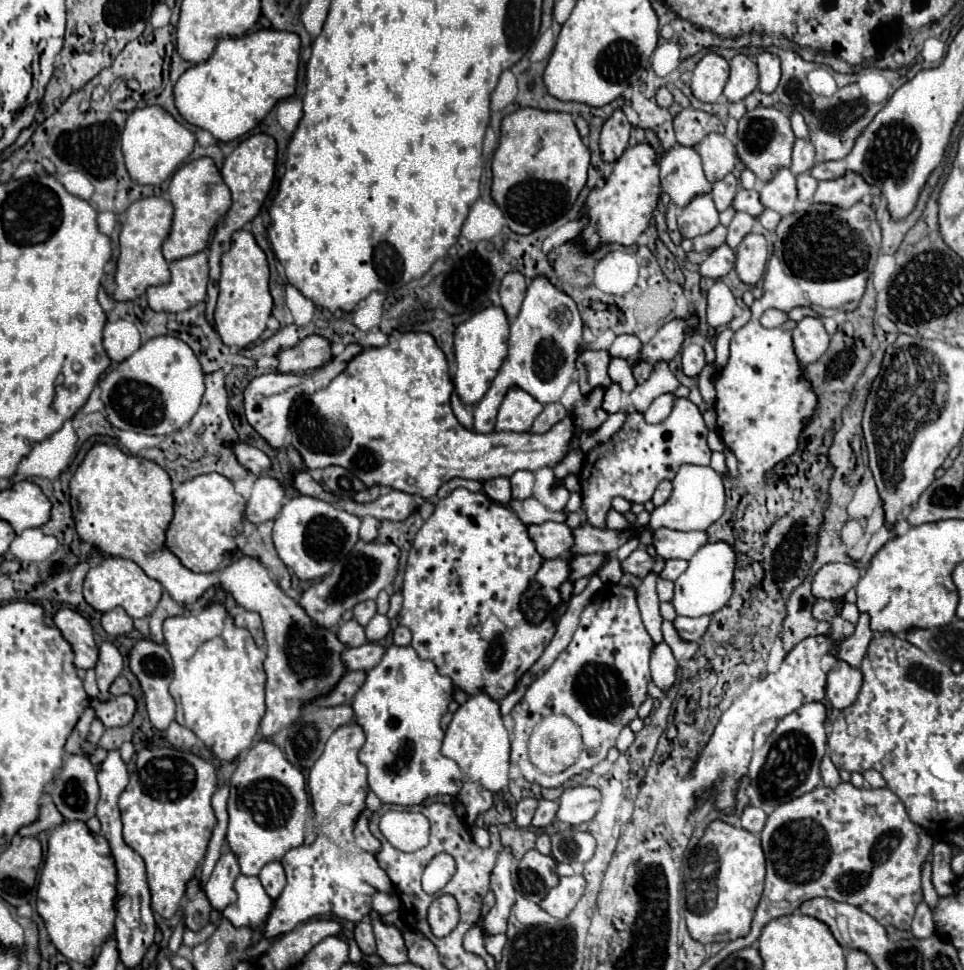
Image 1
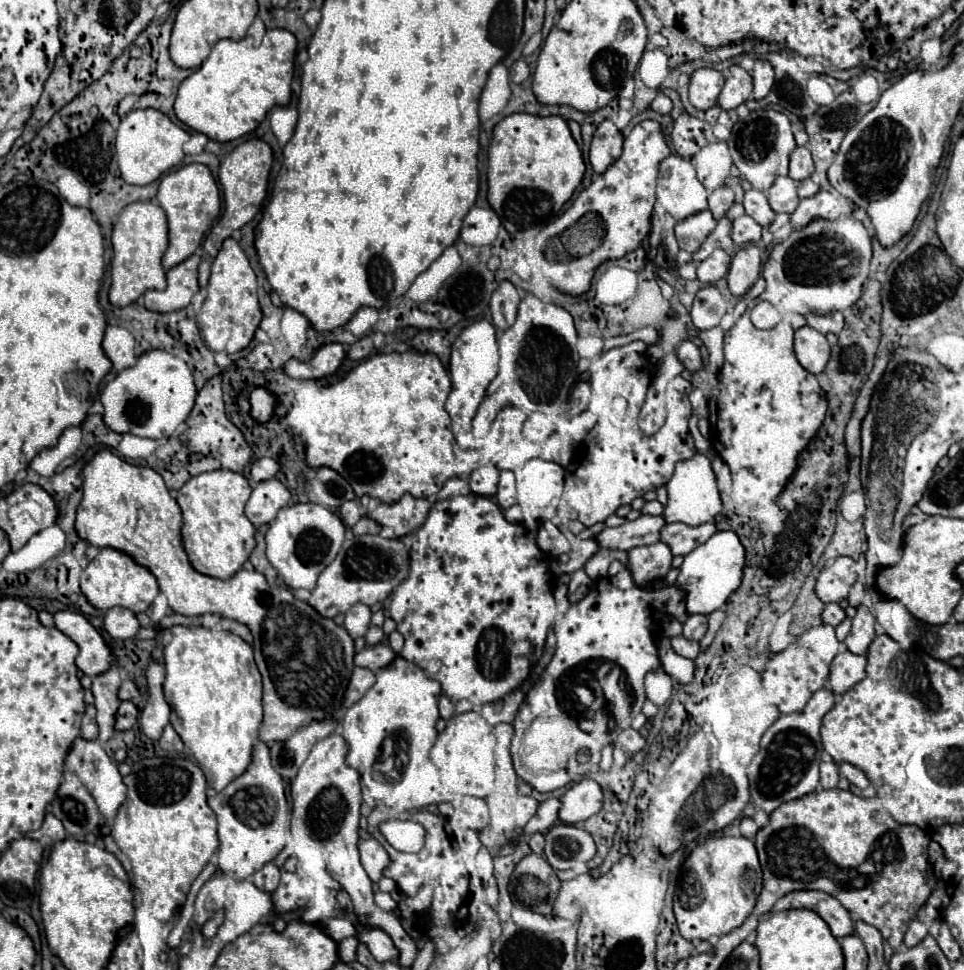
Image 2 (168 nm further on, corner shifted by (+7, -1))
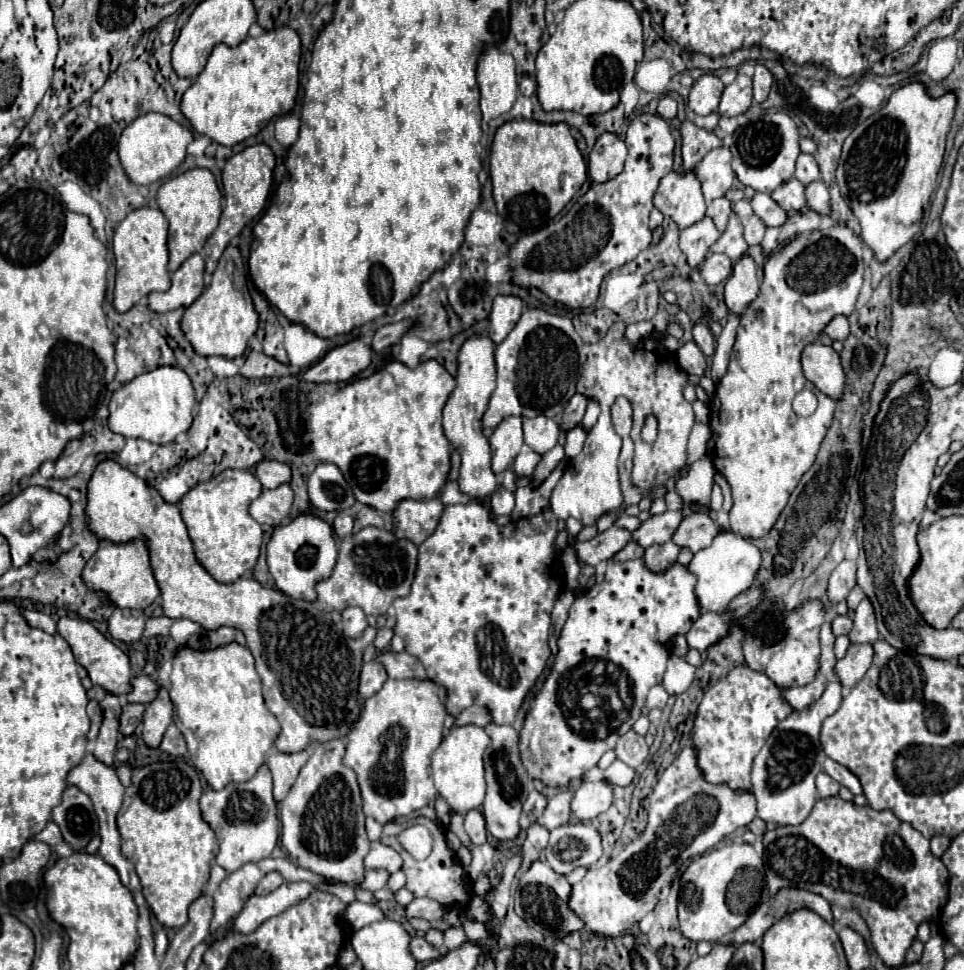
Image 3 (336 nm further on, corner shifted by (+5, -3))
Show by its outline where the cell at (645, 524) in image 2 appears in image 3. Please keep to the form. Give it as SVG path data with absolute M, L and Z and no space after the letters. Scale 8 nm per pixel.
M665 511L661 515L653 515L631 533L631 539L643 549L653 543L665 543L671 539L681 519L683 519L681 511Z

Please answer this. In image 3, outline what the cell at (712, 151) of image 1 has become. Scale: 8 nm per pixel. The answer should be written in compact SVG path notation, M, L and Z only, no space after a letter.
M727 147L709 151L695 167L695 175L701 181L701 189L707 201L723 197L735 181L735 171L731 169L731 151Z

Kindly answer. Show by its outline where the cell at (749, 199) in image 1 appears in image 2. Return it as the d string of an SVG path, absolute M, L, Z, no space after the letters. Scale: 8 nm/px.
M757 189L745 191L745 195L743 195L743 207L745 207L745 213L749 217L753 217L761 227L767 227L773 221L773 217L775 217L773 209L769 207L769 201L767 201L765 193L757 191Z

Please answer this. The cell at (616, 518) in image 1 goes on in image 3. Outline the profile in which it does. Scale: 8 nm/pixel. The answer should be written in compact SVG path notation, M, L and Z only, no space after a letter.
M621 515L621 517L617 517L615 519L615 525L619 527L619 529L627 529L627 531L635 531L637 527L639 527L639 519L637 517L629 517L629 515Z

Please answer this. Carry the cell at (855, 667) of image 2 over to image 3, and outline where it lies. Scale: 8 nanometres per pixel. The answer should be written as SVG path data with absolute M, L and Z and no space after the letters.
M849 645L843 659L835 665L835 675L839 677L843 687L855 687L873 661L873 647L871 645Z

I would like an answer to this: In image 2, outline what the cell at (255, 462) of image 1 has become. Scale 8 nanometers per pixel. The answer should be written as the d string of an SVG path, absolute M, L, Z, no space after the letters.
M261 457L255 459L255 463L251 465L251 477L255 481L263 481L263 479L271 479L275 477L275 473L279 471L279 463L271 457Z

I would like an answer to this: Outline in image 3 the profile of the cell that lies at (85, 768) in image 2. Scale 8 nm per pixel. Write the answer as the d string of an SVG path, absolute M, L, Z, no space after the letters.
M87 753L87 755L83 757L83 761L69 771L67 783L79 787L79 789L81 789L85 795L89 795L89 799L93 801L95 813L97 813L97 817L99 817L99 835L101 835L99 855L101 855L109 865L113 865L113 867L117 869L117 873L119 873L119 877L121 877L123 885L131 889L141 919L149 919L151 911L149 911L149 905L147 905L147 901L145 901L145 897L143 897L143 893L141 893L141 885L139 885L137 873L135 873L133 865L121 855L121 839L119 839L119 831L117 831L117 813L119 813L119 809L121 809L121 805L123 805L123 799L125 799L125 787L123 787L121 781L117 779L115 769L109 767L109 765L105 765L105 763L101 763L101 761L97 761L91 753Z

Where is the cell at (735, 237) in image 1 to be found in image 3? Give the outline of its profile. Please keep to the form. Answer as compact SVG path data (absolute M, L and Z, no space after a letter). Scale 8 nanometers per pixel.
M751 215L747 221L745 221L745 227L743 227L743 235L745 235L745 241L749 245L759 245L763 241L763 233L765 233L765 225L763 221L757 217L757 215Z

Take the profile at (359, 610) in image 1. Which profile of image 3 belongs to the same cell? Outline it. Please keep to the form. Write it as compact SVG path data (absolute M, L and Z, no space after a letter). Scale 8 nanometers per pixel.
M347 607L343 613L343 633L351 639L361 637L361 633L367 627L367 619L365 613L359 607Z

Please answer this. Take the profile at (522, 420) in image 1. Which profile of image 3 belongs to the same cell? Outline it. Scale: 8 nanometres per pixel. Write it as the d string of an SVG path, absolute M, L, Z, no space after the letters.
M507 417L503 419L489 437L491 455L493 455L493 471L505 471L513 459L517 457L523 445L523 431L521 431L521 417Z

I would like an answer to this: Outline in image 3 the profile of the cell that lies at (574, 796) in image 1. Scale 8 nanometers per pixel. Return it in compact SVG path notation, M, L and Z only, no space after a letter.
M581 783L571 801L571 815L577 821L591 821L597 815L605 813L613 803L613 793L609 783Z

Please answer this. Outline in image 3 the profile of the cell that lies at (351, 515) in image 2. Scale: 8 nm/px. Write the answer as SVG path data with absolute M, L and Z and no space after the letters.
M337 513L335 521L333 521L333 529L335 529L335 535L337 537L347 537L353 533L353 525L355 525L355 519L347 513Z

